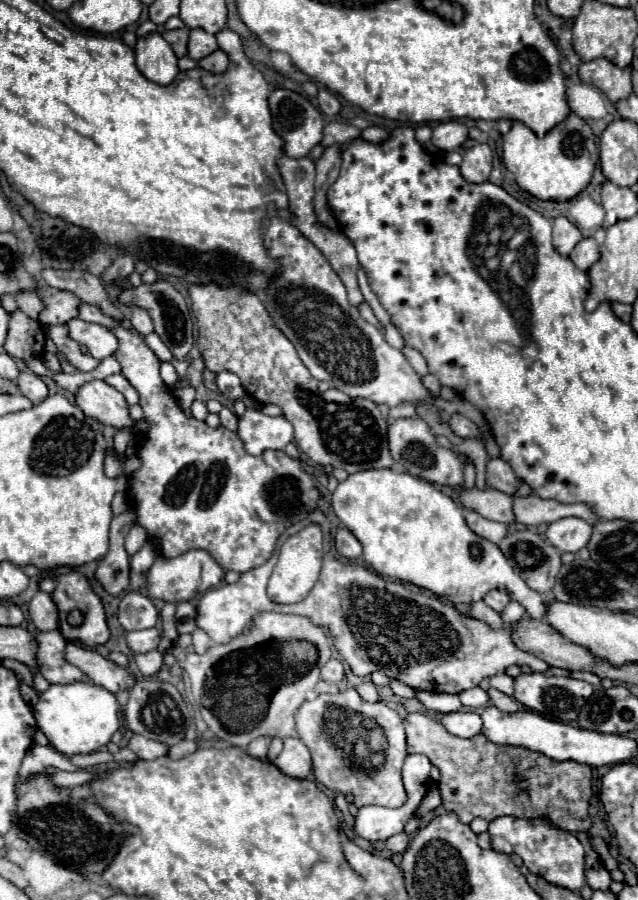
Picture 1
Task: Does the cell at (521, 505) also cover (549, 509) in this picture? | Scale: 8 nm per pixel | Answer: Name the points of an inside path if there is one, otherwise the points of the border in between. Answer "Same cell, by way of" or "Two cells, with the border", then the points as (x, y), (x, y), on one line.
Same cell, by way of (535, 510)

